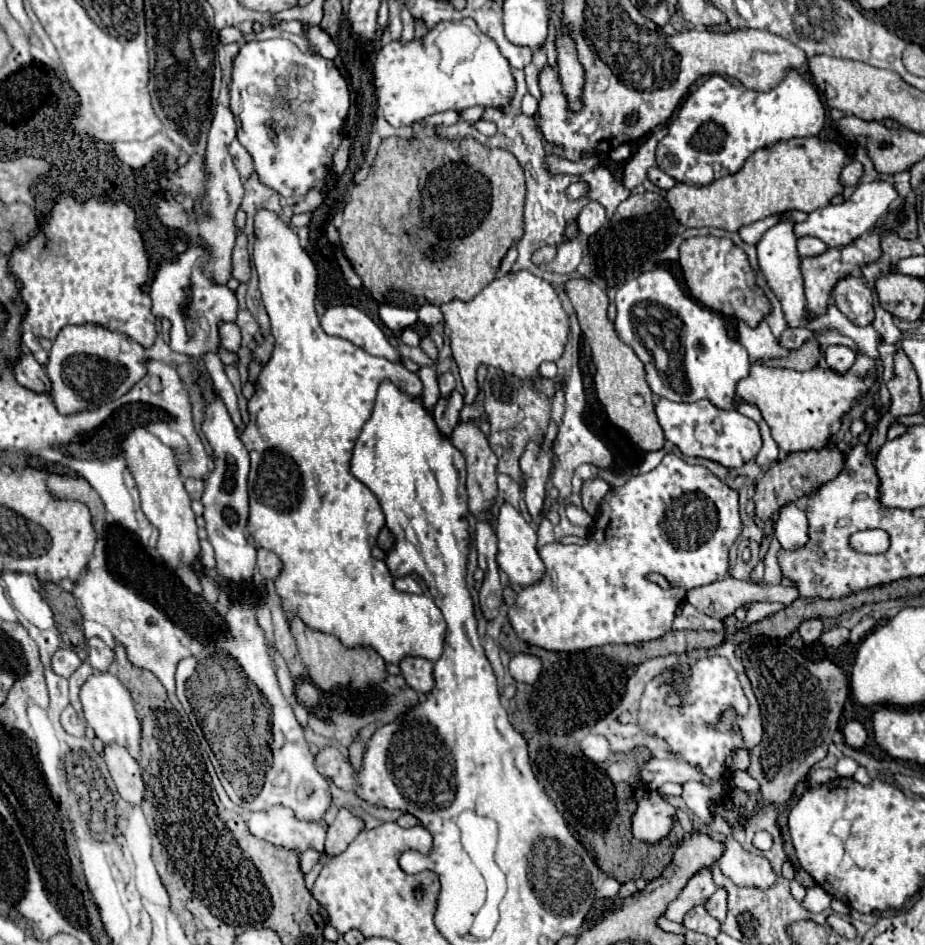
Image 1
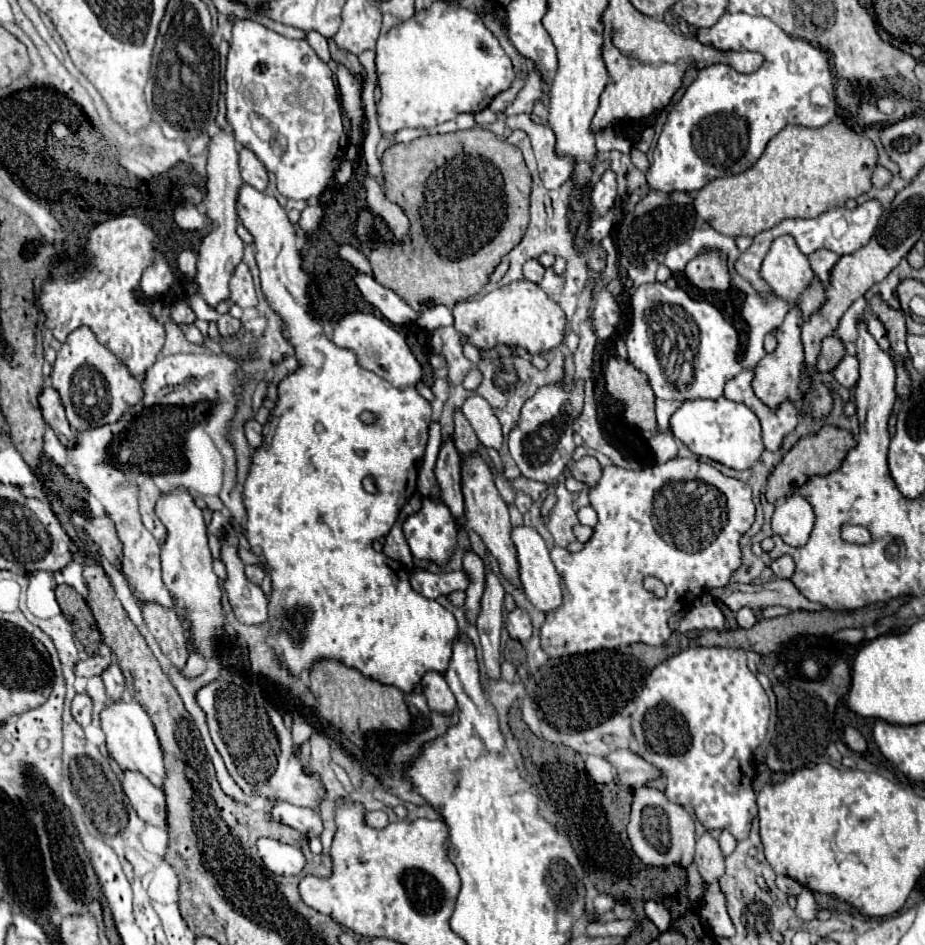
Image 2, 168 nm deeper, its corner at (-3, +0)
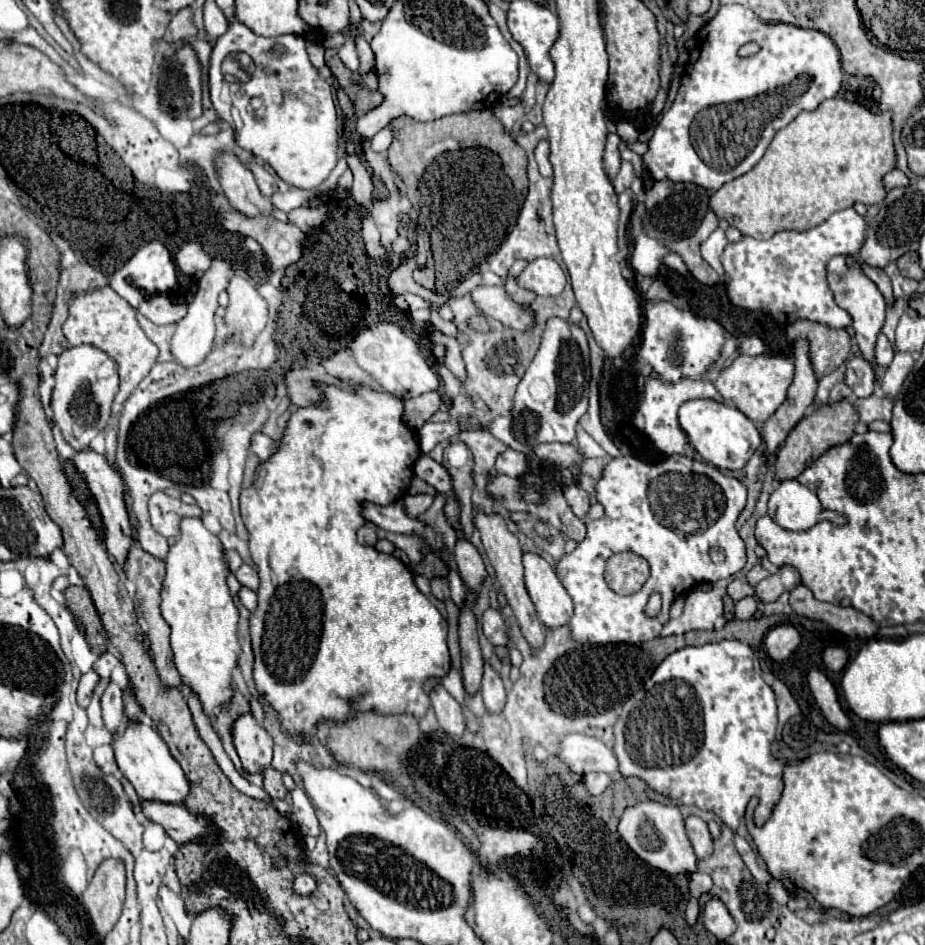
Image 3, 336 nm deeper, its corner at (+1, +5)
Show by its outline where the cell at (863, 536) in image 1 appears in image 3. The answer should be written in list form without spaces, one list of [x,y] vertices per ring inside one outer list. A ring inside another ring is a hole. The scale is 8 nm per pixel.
[[[785,480],[769,498],[769,512],[773,522],[783,526],[785,530],[803,532],[815,526],[821,520],[829,520],[833,524],[845,524],[845,516],[839,512],[829,512],[821,506],[815,492],[797,480]]]

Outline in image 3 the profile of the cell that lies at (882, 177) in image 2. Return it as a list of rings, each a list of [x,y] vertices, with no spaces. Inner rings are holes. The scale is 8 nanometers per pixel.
[[[893,168],[891,172],[887,172],[887,174],[883,176],[883,184],[885,184],[885,190],[889,192],[891,188],[897,188],[897,186],[905,186],[905,184],[907,184],[907,176],[905,176],[901,170]]]

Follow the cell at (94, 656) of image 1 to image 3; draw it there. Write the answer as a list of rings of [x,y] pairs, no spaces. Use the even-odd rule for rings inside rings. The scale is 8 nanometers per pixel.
[[[109,682],[109,686],[103,692],[101,698],[103,706],[103,720],[109,732],[117,732],[123,722],[123,688],[115,682]]]

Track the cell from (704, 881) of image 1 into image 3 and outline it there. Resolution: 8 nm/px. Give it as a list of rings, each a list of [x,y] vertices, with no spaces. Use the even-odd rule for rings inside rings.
[[[689,816],[685,820],[685,826],[687,826],[687,836],[693,844],[693,850],[697,854],[697,860],[709,858],[713,850],[713,838],[707,830],[707,824],[699,816]]]

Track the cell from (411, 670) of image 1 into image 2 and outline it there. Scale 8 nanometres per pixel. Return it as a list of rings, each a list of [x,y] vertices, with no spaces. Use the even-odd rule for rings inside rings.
[[[427,673],[421,681],[423,685],[423,693],[427,697],[427,703],[429,703],[429,709],[435,711],[435,713],[441,713],[441,715],[453,715],[455,709],[457,709],[457,703],[455,703],[455,695],[451,693],[445,677],[441,673]]]

